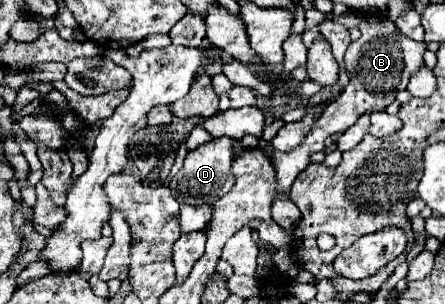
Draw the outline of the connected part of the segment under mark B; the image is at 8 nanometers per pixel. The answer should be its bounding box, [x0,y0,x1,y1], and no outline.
[274,18,424,192]

